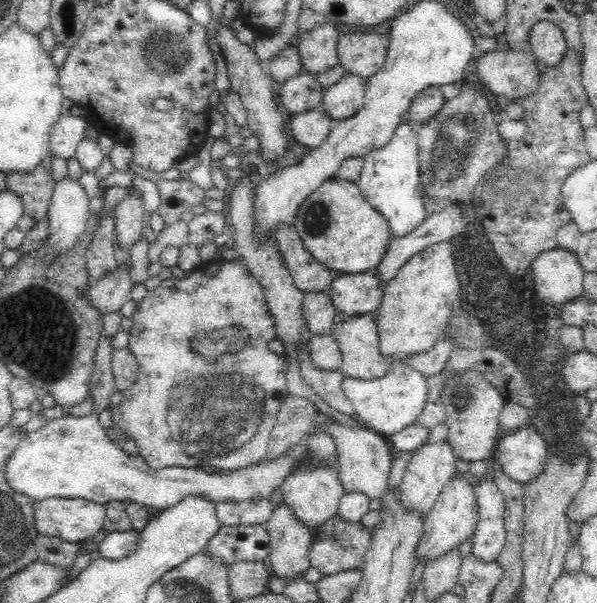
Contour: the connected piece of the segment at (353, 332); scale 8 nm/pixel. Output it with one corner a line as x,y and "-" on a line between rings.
375,313
361,315
345,315
339,323
333,326
336,341
342,351
342,374
368,380
384,376
395,361
392,356
384,355
380,351
380,337
378,337
378,321

